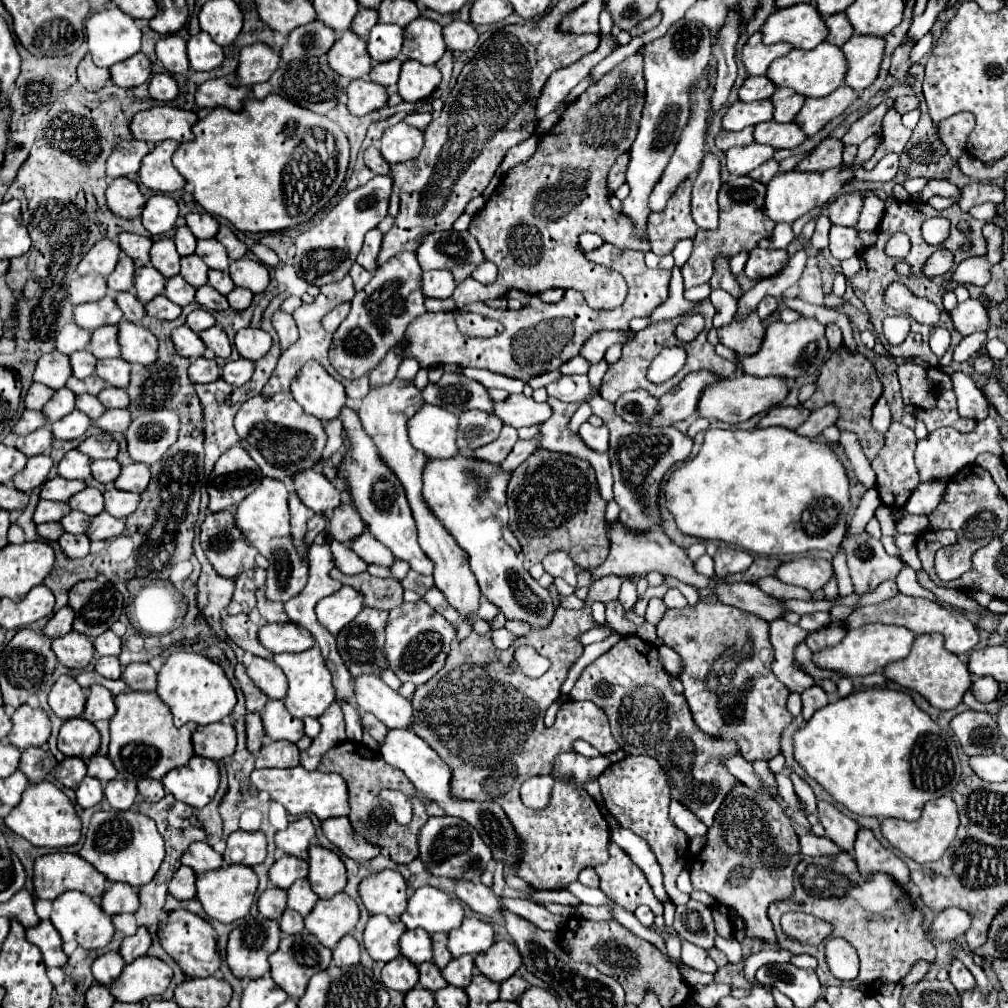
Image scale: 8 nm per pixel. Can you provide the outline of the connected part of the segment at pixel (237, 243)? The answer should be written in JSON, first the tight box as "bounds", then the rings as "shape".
{"bounds":[216,227,246,261],"shape":[[[220,227],[216,239],[218,239],[226,249],[228,249],[228,257],[230,257],[232,261],[242,259],[242,257],[246,255],[246,245],[244,245],[244,243],[242,243],[234,233],[232,233],[230,227]]]}

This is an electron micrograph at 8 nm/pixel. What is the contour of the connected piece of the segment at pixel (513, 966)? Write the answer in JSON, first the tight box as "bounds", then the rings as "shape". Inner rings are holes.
{"bounds":[474,941,522,983],"shape":[[[498,941],[488,951],[476,955],[474,963],[482,975],[502,983],[522,967],[522,957],[516,945],[508,941]]]}

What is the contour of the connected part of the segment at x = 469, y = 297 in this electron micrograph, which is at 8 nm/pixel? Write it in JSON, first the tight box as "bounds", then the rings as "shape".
{"bounds":[425,53,696,337],"shape":[[[634,53],[626,57],[614,71],[604,75],[600,83],[594,87],[588,87],[576,103],[572,103],[562,119],[550,129],[548,135],[542,137],[534,157],[522,165],[516,165],[504,179],[500,179],[500,185],[492,193],[490,201],[484,205],[484,209],[478,215],[478,223],[470,227],[470,233],[476,237],[480,249],[484,251],[484,257],[496,263],[498,267],[498,277],[492,285],[482,285],[482,283],[472,283],[472,279],[466,279],[457,284],[454,291],[454,301],[452,298],[435,299],[426,298],[425,307],[428,312],[453,311],[456,313],[456,324],[459,331],[469,337],[490,337],[503,331],[502,325],[488,317],[476,313],[469,313],[463,310],[466,303],[470,301],[488,301],[488,299],[500,299],[508,291],[518,289],[528,295],[540,295],[542,291],[548,289],[576,289],[584,293],[584,299],[588,301],[590,307],[598,309],[614,309],[624,303],[626,299],[626,285],[622,277],[614,271],[608,271],[602,265],[588,263],[582,251],[578,249],[578,237],[586,231],[598,233],[605,242],[612,243],[620,249],[634,249],[637,251],[651,250],[656,255],[666,255],[672,253],[674,245],[684,239],[684,237],[694,237],[696,235],[696,223],[692,221],[690,215],[690,191],[692,191],[692,179],[686,177],[680,187],[670,197],[670,207],[666,207],[662,213],[652,213],[648,219],[648,236],[644,239],[632,235],[632,223],[628,217],[622,213],[614,211],[608,205],[608,183],[607,175],[614,161],[622,151],[630,149],[630,143],[634,143],[636,133],[638,133],[638,121],[640,113],[644,107],[644,57],[640,53]]]}

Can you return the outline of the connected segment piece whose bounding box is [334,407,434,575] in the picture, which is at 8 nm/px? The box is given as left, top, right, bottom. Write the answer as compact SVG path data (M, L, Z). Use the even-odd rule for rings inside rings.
M344 407L340 417L344 423L344 433L352 441L352 449L344 453L344 461L340 465L340 477L334 481L336 487L342 487L342 489L348 487L350 497L356 503L362 521L366 523L366 527L372 531L372 535L380 543L384 543L398 559L406 561L414 571L422 573L422 575L432 575L434 563L420 549L420 545L416 541L416 523L414 523L414 517L412 517L412 511L410 511L410 505L406 501L406 495L404 495L400 481L380 461L380 455L376 453L372 439L364 433L364 429L360 425L358 413Z

